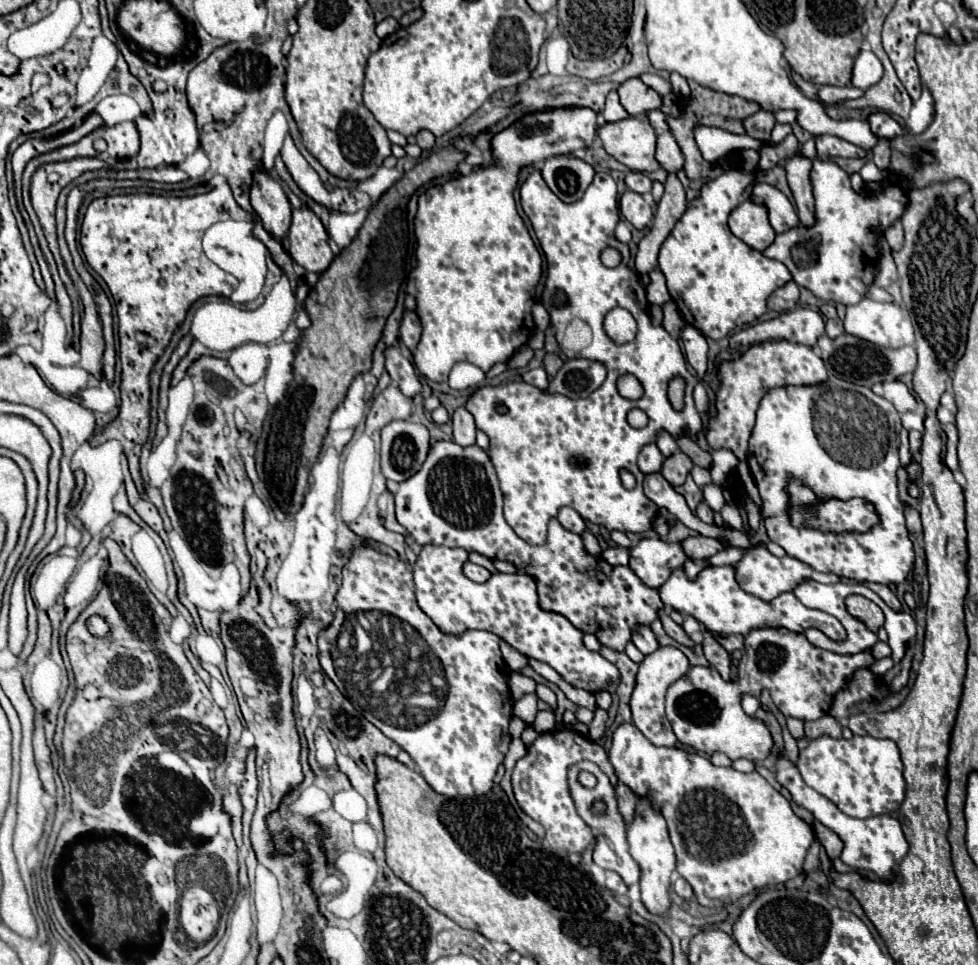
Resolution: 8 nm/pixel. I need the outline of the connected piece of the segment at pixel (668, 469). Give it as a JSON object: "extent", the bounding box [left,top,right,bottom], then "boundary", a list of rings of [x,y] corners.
{"extent":[662,452,692,486],"boundary":[[[676,452],[676,456],[670,456],[668,460],[664,460],[662,464],[662,476],[670,482],[670,486],[682,486],[686,482],[686,476],[692,470],[692,462],[684,452]]]}

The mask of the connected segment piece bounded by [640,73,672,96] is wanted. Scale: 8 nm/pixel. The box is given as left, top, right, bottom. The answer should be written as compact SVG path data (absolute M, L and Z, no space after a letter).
M642 74L640 79L649 87L656 90L661 96L672 92L672 86L669 80L665 80L660 76L653 74Z

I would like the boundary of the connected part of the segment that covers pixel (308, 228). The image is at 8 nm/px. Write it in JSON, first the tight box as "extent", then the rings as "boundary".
{"extent":[288,206,334,274],"boundary":[[[306,206],[292,212],[292,226],[288,232],[288,242],[290,242],[288,254],[306,272],[322,274],[334,258],[330,244],[328,244],[328,234],[320,218]]]}

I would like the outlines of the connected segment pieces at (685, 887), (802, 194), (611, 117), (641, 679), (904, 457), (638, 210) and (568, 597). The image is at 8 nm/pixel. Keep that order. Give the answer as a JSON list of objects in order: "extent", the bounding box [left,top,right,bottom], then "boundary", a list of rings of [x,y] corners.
[{"extent":[672,878,694,898],"boundary":[[[678,878],[674,884],[672,884],[674,892],[680,896],[680,898],[694,898],[694,892],[690,888],[690,884],[684,880],[684,878]]]},{"extent":[784,154,816,228],"boundary":[[[796,154],[790,160],[786,160],[784,168],[786,168],[786,178],[788,178],[788,184],[790,184],[790,190],[794,194],[800,224],[804,228],[810,228],[810,226],[816,224],[814,196],[812,196],[812,186],[810,186],[810,180],[808,180],[812,160],[802,158],[800,154]]]},{"extent":[602,90,628,122],"boundary":[[[612,90],[612,92],[608,94],[608,98],[606,98],[606,108],[604,108],[604,112],[602,112],[602,118],[604,118],[606,122],[618,122],[618,120],[628,118],[628,112],[622,108],[616,90]]]},{"extent":[630,646,690,746],"boundary":[[[664,646],[658,648],[656,652],[652,652],[652,656],[646,656],[638,668],[636,674],[636,686],[630,698],[630,708],[632,708],[632,722],[634,726],[656,746],[676,746],[676,736],[672,732],[672,726],[664,714],[664,696],[666,690],[672,682],[676,682],[680,676],[684,676],[684,672],[688,672],[690,664],[688,658],[672,646]]]},{"extent":[900,430,910,466],"boundary":[[[908,430],[900,432],[900,466],[908,466],[910,452],[908,452]]]},{"extent":[620,190,654,230],"boundary":[[[626,190],[622,194],[622,198],[620,198],[620,212],[636,230],[644,230],[650,224],[652,216],[654,216],[650,204],[640,194],[636,194],[632,190]]]},{"extent":[396,442,662,652],"boundary":[[[436,442],[432,446],[432,452],[428,454],[428,460],[424,462],[424,468],[420,468],[416,476],[400,484],[400,490],[396,494],[396,518],[420,546],[426,544],[440,544],[448,548],[460,546],[466,548],[468,552],[478,552],[490,560],[496,558],[514,564],[518,574],[528,574],[536,580],[538,604],[542,610],[562,614],[578,630],[582,630],[584,634],[594,634],[598,642],[610,650],[622,652],[630,642],[632,630],[644,624],[650,626],[658,618],[656,608],[662,608],[658,590],[644,588],[644,584],[636,580],[636,574],[630,568],[610,566],[602,558],[590,556],[584,550],[582,538],[562,528],[562,524],[556,518],[550,520],[550,532],[546,544],[532,546],[526,544],[522,538],[518,538],[502,516],[502,494],[490,456],[478,446],[460,448],[456,442]]]}]

